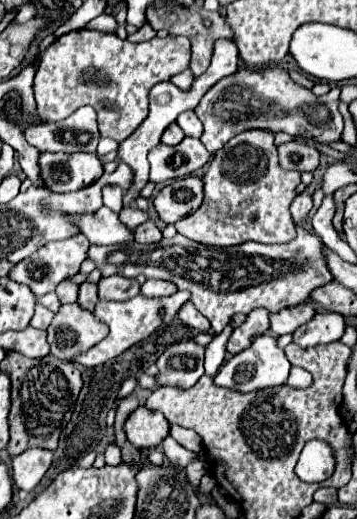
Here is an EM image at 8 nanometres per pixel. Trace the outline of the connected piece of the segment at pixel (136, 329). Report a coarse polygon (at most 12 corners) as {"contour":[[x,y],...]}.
{"contour":[[189,291],[99,301],[109,335],[77,361],[95,367],[171,321]]}

